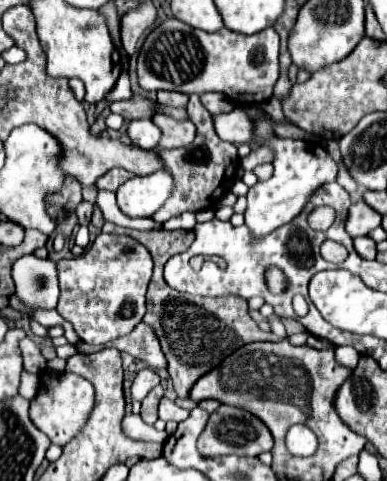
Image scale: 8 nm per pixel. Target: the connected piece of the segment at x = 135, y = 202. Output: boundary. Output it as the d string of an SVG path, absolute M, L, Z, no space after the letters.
M164 171L132 177L116 191L118 207L130 217L152 217L170 197L172 183L172 175Z

